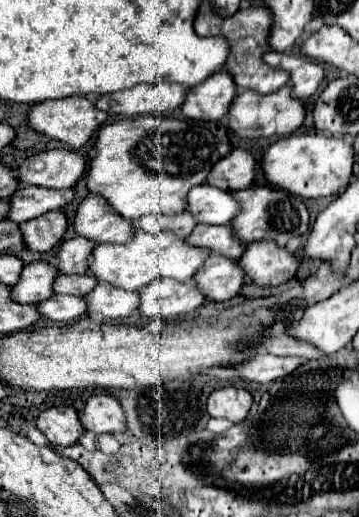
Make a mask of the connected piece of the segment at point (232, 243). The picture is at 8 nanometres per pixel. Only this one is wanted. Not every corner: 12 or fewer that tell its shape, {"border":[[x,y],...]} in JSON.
{"border":[[199,224],[187,238],[227,258],[241,258],[239,242],[229,224]]}

